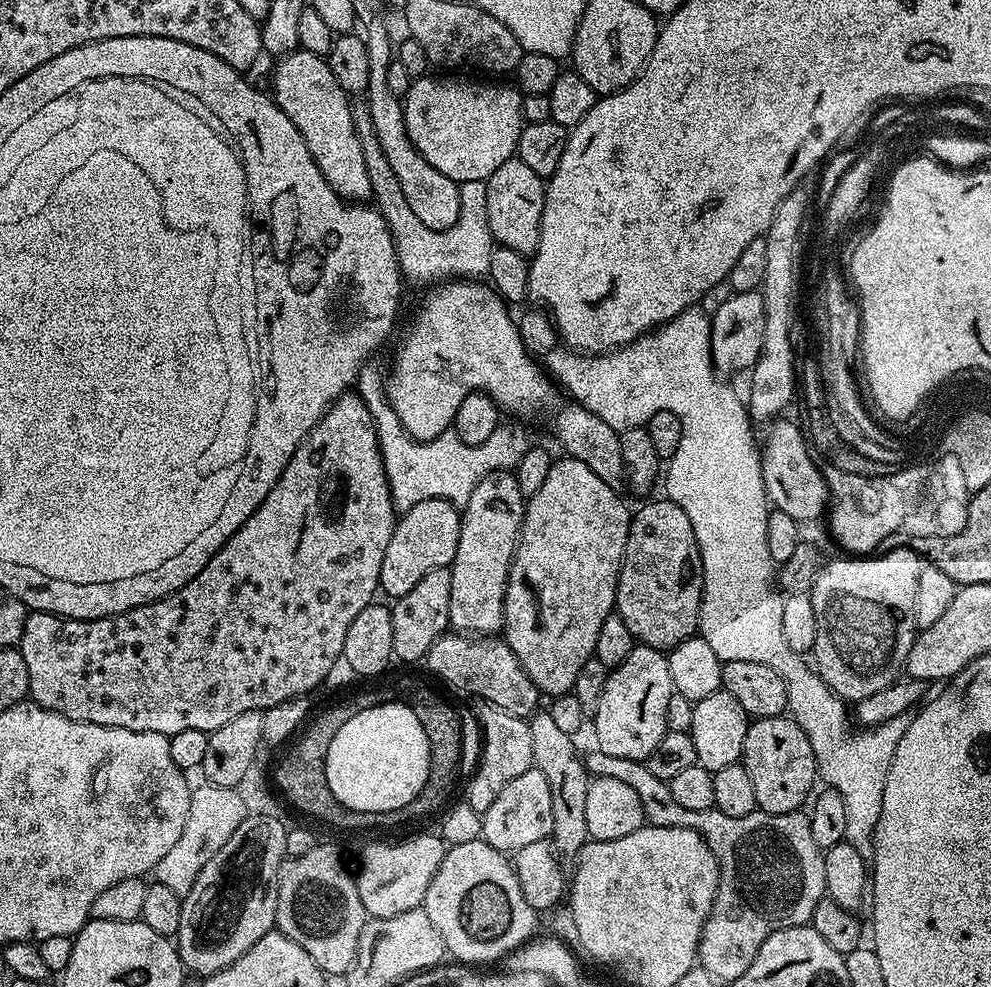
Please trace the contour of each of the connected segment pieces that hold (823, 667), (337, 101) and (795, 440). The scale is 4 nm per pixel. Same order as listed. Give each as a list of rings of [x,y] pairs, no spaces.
[[[893,547],[885,556],[872,554],[867,558],[844,558],[823,565],[812,581],[810,595],[817,622],[816,641],[811,651],[816,654],[814,667],[826,686],[845,702],[855,702],[886,690],[901,679],[908,663],[910,648],[916,641],[914,597],[918,591],[918,574],[922,558],[912,548]]]
[[[303,50],[289,52],[275,61],[276,69],[272,72],[272,88],[270,95],[276,105],[298,126],[322,178],[333,188],[338,195],[349,202],[364,202],[372,195],[370,174],[366,174],[366,161],[362,159],[362,142],[358,142],[358,134],[354,134],[354,118],[352,117],[353,101],[349,93],[338,86],[338,78],[334,78],[325,57],[310,54]]]
[[[777,418],[767,425],[768,433],[762,436],[762,451],[760,465],[764,489],[768,495],[771,507],[778,512],[790,514],[797,522],[816,520],[820,511],[825,511],[829,499],[825,473],[816,469],[813,449],[806,439],[805,433],[792,420]]]

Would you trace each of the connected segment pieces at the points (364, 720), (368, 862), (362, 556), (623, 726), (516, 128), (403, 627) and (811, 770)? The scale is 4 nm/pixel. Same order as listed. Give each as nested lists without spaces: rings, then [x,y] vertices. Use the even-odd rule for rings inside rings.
[[[404,703],[376,705],[362,710],[343,723],[330,743],[326,755],[326,782],[328,789],[344,807],[352,811],[392,811],[405,808],[422,790],[430,766],[430,742],[426,742],[426,730],[418,722],[418,714]]]
[[[439,835],[412,836],[409,840],[400,840],[397,844],[368,844],[360,856],[360,869],[355,869],[358,898],[362,898],[362,906],[373,920],[394,918],[394,914],[406,914],[406,910],[414,910],[423,905],[426,890],[438,874],[438,866],[442,866],[446,845]]]
[[[349,390],[338,397],[326,415],[308,431],[308,437],[298,446],[298,450],[294,450],[286,470],[282,470],[280,481],[270,490],[270,494],[266,494],[258,510],[246,518],[244,525],[217,550],[214,558],[206,562],[204,569],[193,580],[186,582],[186,586],[160,600],[97,620],[70,620],[52,612],[29,611],[18,645],[22,658],[26,658],[28,696],[38,706],[54,710],[71,720],[139,732],[157,732],[166,737],[182,730],[213,732],[218,730],[218,726],[226,726],[230,718],[238,718],[238,714],[273,708],[278,706],[278,702],[286,702],[295,696],[308,696],[331,674],[336,660],[338,664],[343,657],[346,630],[350,630],[350,622],[354,622],[354,618],[358,618],[358,614],[377,599],[382,558],[386,558],[386,545],[394,534],[397,519],[398,510],[392,504],[378,434],[370,418],[370,410],[359,394]]]
[[[637,643],[623,662],[609,671],[606,686],[602,686],[602,698],[598,698],[594,713],[595,747],[614,758],[647,761],[668,731],[666,710],[673,691],[667,655],[659,648]]]
[[[425,74],[413,79],[408,93],[402,98],[404,121],[412,145],[434,166],[434,170],[442,170],[451,180],[483,180],[502,166],[502,162],[516,156],[516,147],[520,137],[520,129],[526,121],[522,114],[522,93],[519,88],[508,84],[483,84],[480,80],[439,80],[433,74]]]
[[[451,567],[430,570],[430,574],[426,574],[414,585],[414,590],[410,590],[410,594],[399,597],[391,605],[394,626],[392,654],[397,661],[405,660],[408,664],[414,663],[415,660],[423,661],[430,646],[434,646],[438,637],[449,631],[451,577]]]
[[[791,715],[761,716],[753,719],[746,730],[742,763],[750,774],[750,782],[754,782],[756,807],[761,812],[799,812],[813,795],[812,783],[817,783],[818,780],[814,750],[810,746],[810,738],[806,738],[806,734],[796,725]]]

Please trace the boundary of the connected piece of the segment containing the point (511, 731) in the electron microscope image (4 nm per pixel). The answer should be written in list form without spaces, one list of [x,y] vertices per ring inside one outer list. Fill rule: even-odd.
[[[487,702],[479,706],[481,708],[477,710],[476,716],[480,719],[484,745],[480,748],[480,761],[477,762],[476,769],[473,770],[472,777],[464,788],[462,800],[473,810],[483,814],[490,810],[492,803],[498,799],[498,794],[502,794],[502,789],[509,782],[514,782],[514,778],[519,778],[521,774],[526,774],[526,770],[533,768],[535,760],[531,726],[525,717],[515,716]]]

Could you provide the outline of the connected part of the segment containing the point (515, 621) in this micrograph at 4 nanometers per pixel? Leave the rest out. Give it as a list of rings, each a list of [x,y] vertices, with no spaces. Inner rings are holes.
[[[571,458],[563,459],[553,459],[550,474],[546,474],[546,482],[542,482],[541,488],[533,496],[527,497],[524,506],[524,521],[520,527],[520,540],[516,543],[516,556],[512,559],[513,573],[517,577],[520,575],[532,587],[532,592],[536,595],[536,612],[516,612],[515,583],[508,583],[504,595],[503,639],[510,646],[510,650],[514,650],[518,662],[522,662],[526,674],[530,674],[534,686],[539,688],[541,693],[548,698],[569,695],[576,687],[578,670],[582,670],[582,666],[586,666],[586,662],[593,659],[598,642],[598,633],[602,631],[602,622],[606,622],[606,618],[613,615],[616,606],[616,587],[620,577],[620,563],[624,561],[630,523],[630,508],[624,505],[624,500],[620,497],[621,493],[617,489],[606,486],[606,482],[602,482],[602,478],[598,478],[598,474],[594,474],[594,470],[590,470],[590,466],[586,466],[586,462],[578,462]]]

